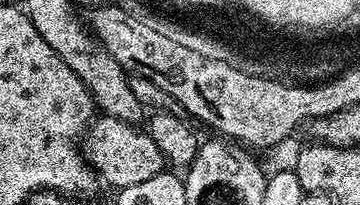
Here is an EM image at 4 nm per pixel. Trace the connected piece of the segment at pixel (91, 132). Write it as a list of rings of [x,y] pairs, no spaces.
[[[101,114],[89,126],[82,139],[82,154],[97,176],[103,182],[105,179],[113,189],[138,185],[165,170],[166,167],[162,150],[158,149],[158,145],[151,139],[147,130],[141,129],[134,123],[118,121],[118,117],[106,114]]]

